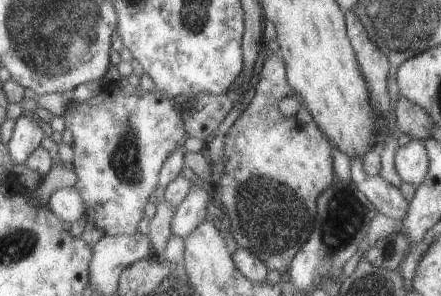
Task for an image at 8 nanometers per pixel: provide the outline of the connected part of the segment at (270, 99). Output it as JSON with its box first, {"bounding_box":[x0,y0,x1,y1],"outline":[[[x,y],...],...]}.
{"bounding_box":[215,55,334,271],"outline":[[[270,55],[265,61],[256,86],[254,97],[240,114],[224,138],[225,166],[221,174],[215,202],[229,216],[231,233],[237,247],[248,249],[264,262],[269,271],[289,271],[294,255],[308,241],[318,206],[317,197],[334,181],[333,144],[318,123],[314,121],[306,103],[299,99],[296,115],[284,117],[280,101],[284,97],[297,96],[287,79],[284,60],[279,55]]]}

